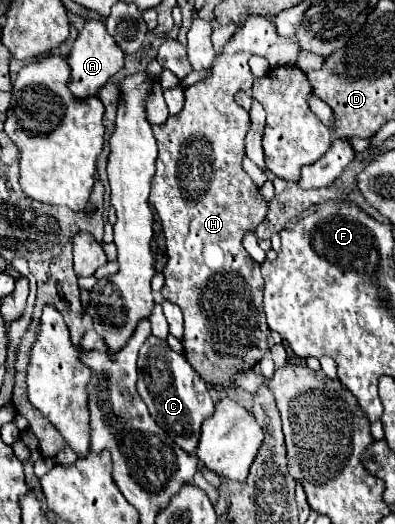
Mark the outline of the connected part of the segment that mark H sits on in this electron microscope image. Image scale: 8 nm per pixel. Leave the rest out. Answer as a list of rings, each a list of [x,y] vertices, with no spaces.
[[[250,17],[246,19],[246,23],[242,27],[236,29],[236,33],[230,37],[230,41],[224,45],[222,49],[222,55],[218,59],[214,59],[214,65],[212,65],[212,75],[202,81],[202,83],[196,83],[192,87],[188,87],[184,91],[186,95],[186,103],[184,103],[184,109],[178,113],[178,115],[172,115],[166,119],[166,123],[162,125],[152,125],[152,131],[154,131],[154,137],[158,141],[158,159],[156,159],[156,175],[152,179],[152,193],[150,193],[150,203],[152,207],[158,211],[160,215],[160,221],[162,221],[162,231],[164,231],[164,237],[166,237],[166,267],[164,267],[164,287],[162,287],[162,295],[176,303],[182,313],[184,313],[184,337],[182,337],[182,347],[184,347],[184,357],[186,361],[194,367],[194,371],[200,373],[200,377],[206,381],[208,387],[232,387],[234,385],[234,373],[240,373],[240,371],[250,371],[262,357],[264,353],[268,351],[268,323],[266,323],[266,315],[264,315],[264,309],[262,309],[262,289],[264,289],[264,283],[262,283],[262,275],[260,275],[260,265],[246,253],[246,249],[242,247],[242,237],[246,231],[254,231],[264,219],[266,219],[266,213],[268,213],[268,201],[262,199],[262,195],[258,193],[258,187],[252,183],[252,179],[248,177],[248,173],[242,169],[242,159],[246,157],[246,133],[250,129],[250,115],[248,111],[244,111],[236,101],[234,101],[234,95],[238,91],[250,91],[250,81],[252,81],[252,73],[250,73],[250,67],[248,67],[248,59],[252,55],[260,55],[260,57],[266,57],[270,61],[270,67],[278,67],[278,65],[294,65],[296,63],[296,57],[298,57],[298,41],[296,39],[286,39],[286,37],[280,37],[276,33],[276,27],[270,19],[266,17]]]

